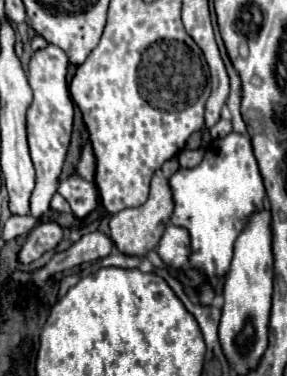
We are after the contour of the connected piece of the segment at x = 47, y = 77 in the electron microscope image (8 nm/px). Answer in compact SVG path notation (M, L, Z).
M48 44L44 50L34 52L28 66L28 82L34 90L34 100L28 108L28 144L30 156L36 168L36 188L30 198L30 214L40 218L50 208L50 200L58 190L58 178L62 174L62 166L66 160L72 124L74 124L74 104L66 84L68 72L68 56L60 52L58 46Z

